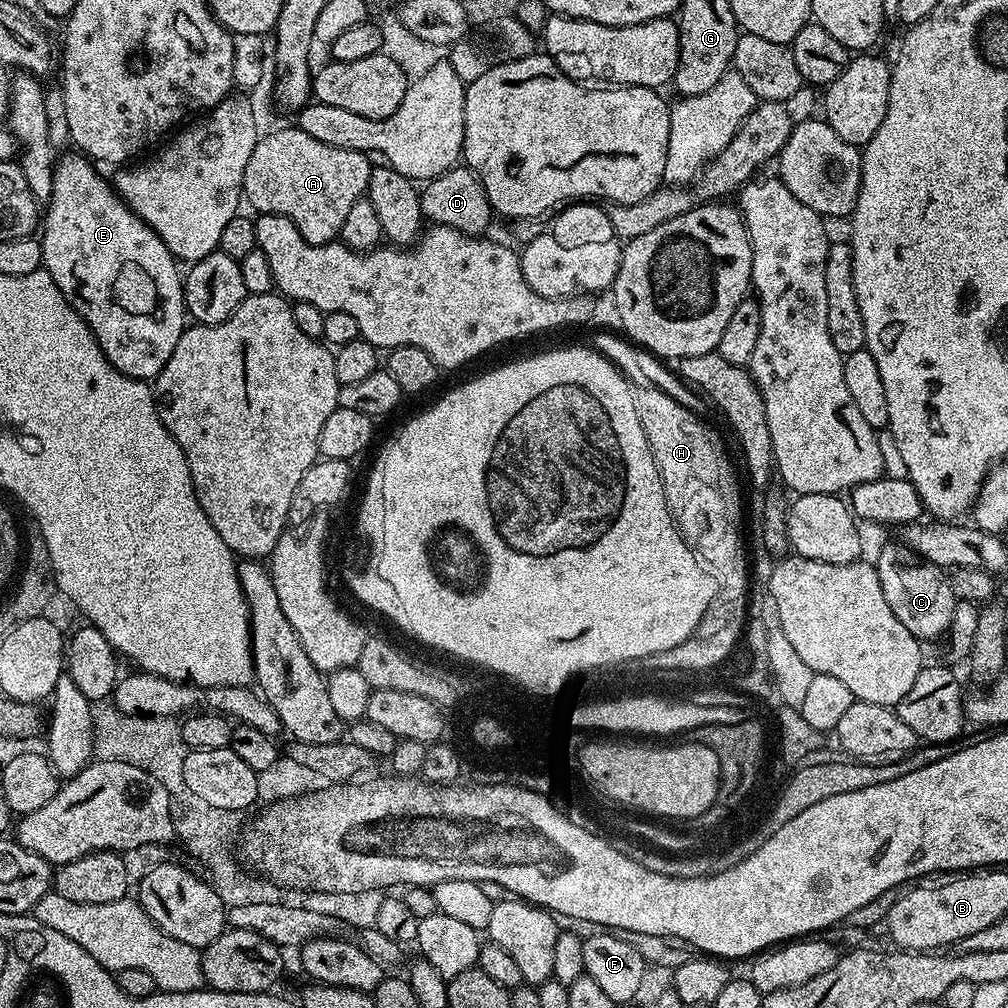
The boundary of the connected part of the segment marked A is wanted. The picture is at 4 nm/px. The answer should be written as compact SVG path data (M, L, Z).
M295 126L280 128L269 136L261 135L254 146L254 154L250 154L250 162L246 162L244 175L243 199L256 207L257 213L269 212L290 218L294 226L311 244L330 244L339 237L342 222L346 222L346 214L350 206L358 202L368 191L373 161L362 152L342 150L334 146L326 146L326 142L318 142L318 138L310 138L302 129Z

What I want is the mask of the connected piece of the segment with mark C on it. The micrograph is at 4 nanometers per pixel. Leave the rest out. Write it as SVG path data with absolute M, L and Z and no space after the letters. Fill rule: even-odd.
M903 542L886 545L874 557L874 563L878 582L882 582L882 594L886 594L886 603L894 610L894 618L898 618L898 622L921 642L935 636L943 637L952 625L957 602L949 577Z

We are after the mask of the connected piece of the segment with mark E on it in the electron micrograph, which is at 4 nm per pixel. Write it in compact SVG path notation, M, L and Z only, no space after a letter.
M83 154L75 155L61 155L56 161L54 180L52 182L52 197L46 201L46 211L42 216L42 231L38 236L40 245L42 246L42 258L44 259L42 265L43 271L48 272L50 278L54 278L58 290L62 290L62 298L66 298L66 302L83 318L86 326L90 326L90 330L94 334L98 346L102 346L102 354L106 354L108 361L118 371L135 380L155 381L156 375L162 370L162 366L166 366L166 362L170 362L170 354L174 354L174 346L178 346L178 338L182 338L186 327L182 272L176 269L178 267L178 261L166 246L166 242L162 242L162 238L158 238L156 231L147 222L132 213L132 209L120 199L119 192L116 191L115 187L109 181L107 184L96 173L97 165Z

